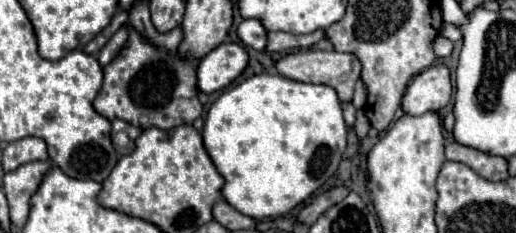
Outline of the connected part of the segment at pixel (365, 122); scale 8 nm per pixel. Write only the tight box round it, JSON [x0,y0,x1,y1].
[355,110,371,140]

